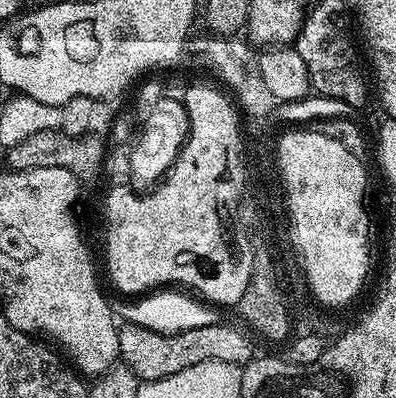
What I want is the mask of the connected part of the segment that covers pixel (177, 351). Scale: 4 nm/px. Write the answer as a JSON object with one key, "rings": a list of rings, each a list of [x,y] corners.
{"rings":[[[224,322],[211,326],[199,326],[186,332],[156,332],[138,324],[122,323],[117,330],[119,338],[119,360],[126,368],[130,368],[138,381],[162,380],[171,378],[171,374],[179,374],[179,370],[187,370],[187,366],[199,366],[199,362],[231,362],[241,366],[250,359],[249,340],[237,328],[228,328]]]}

